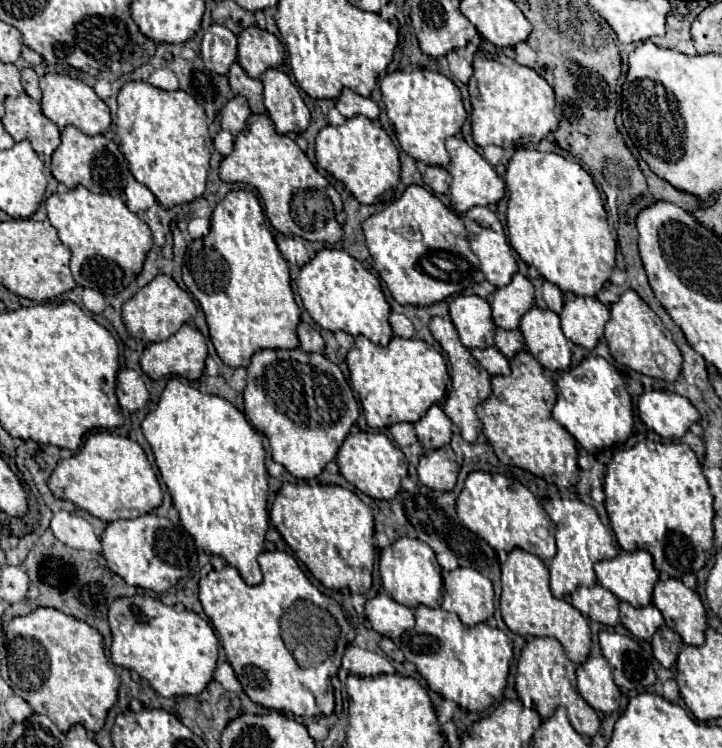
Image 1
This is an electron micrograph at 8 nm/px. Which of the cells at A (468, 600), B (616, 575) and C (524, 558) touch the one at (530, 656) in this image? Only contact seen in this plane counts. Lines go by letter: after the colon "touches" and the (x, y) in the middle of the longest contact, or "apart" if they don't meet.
A: apart
B: apart
C: touches (559, 643)

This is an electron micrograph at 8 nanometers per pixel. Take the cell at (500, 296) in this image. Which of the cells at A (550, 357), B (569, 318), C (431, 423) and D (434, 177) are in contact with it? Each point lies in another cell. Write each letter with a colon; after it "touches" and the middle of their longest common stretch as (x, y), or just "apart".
A: touches (524, 315)
B: apart
C: apart
D: apart

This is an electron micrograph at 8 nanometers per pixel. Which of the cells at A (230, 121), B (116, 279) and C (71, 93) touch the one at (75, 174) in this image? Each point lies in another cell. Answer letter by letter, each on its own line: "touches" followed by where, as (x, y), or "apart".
A: apart
B: touches (93, 192)
C: touches (81, 130)

